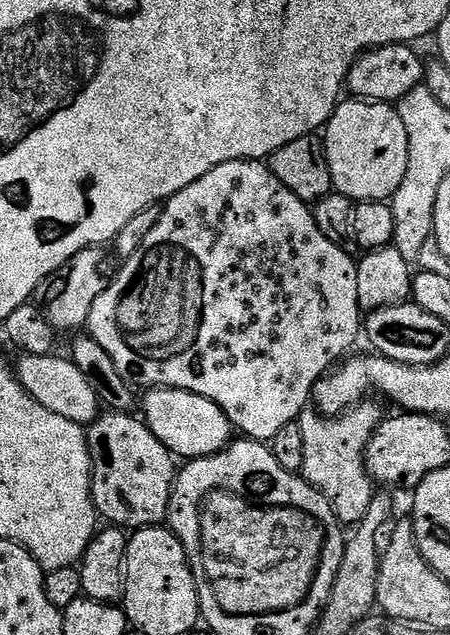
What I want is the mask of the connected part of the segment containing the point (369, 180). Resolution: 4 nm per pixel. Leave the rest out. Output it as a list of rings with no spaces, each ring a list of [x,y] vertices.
[[[343,99],[326,124],[324,143],[333,191],[355,202],[389,202],[394,199],[408,170],[408,130],[404,130],[404,122],[400,122],[400,114],[394,104]]]

